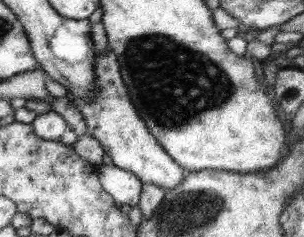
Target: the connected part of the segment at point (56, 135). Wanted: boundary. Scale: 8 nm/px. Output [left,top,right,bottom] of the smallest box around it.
[30,110,78,146]

